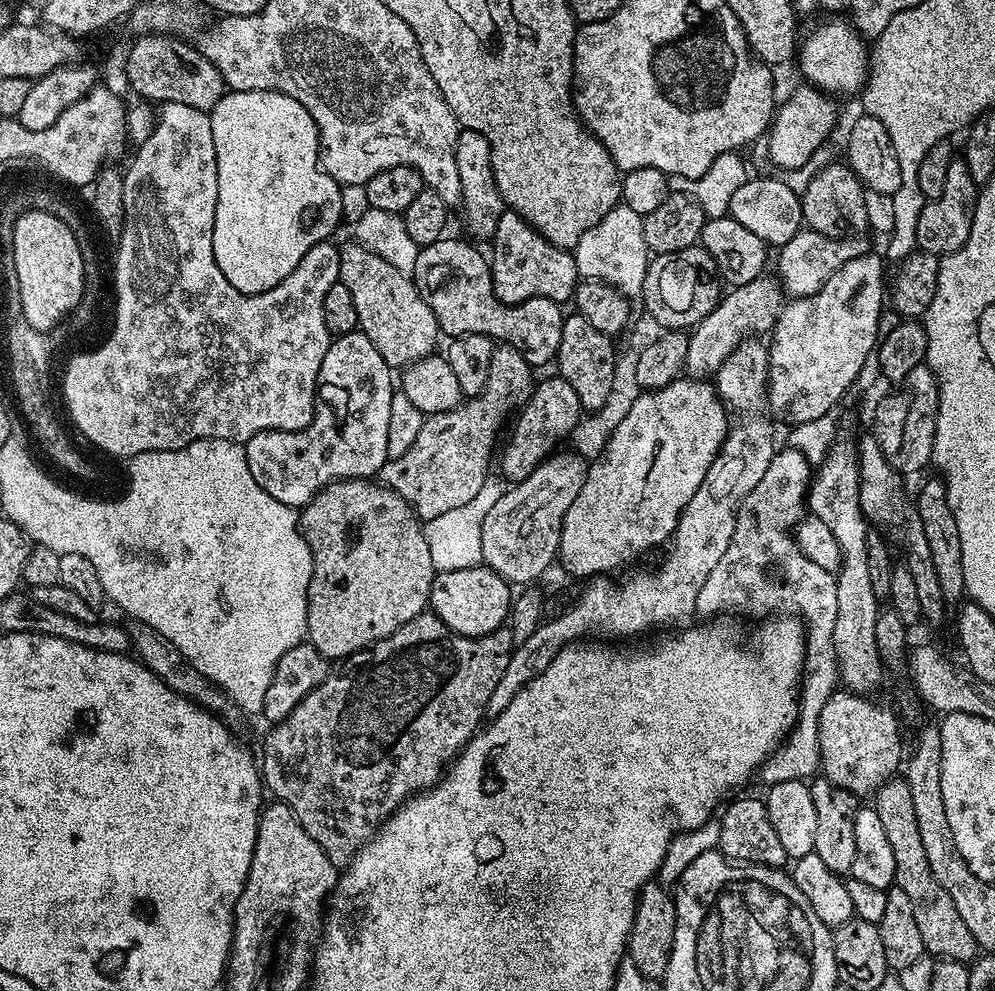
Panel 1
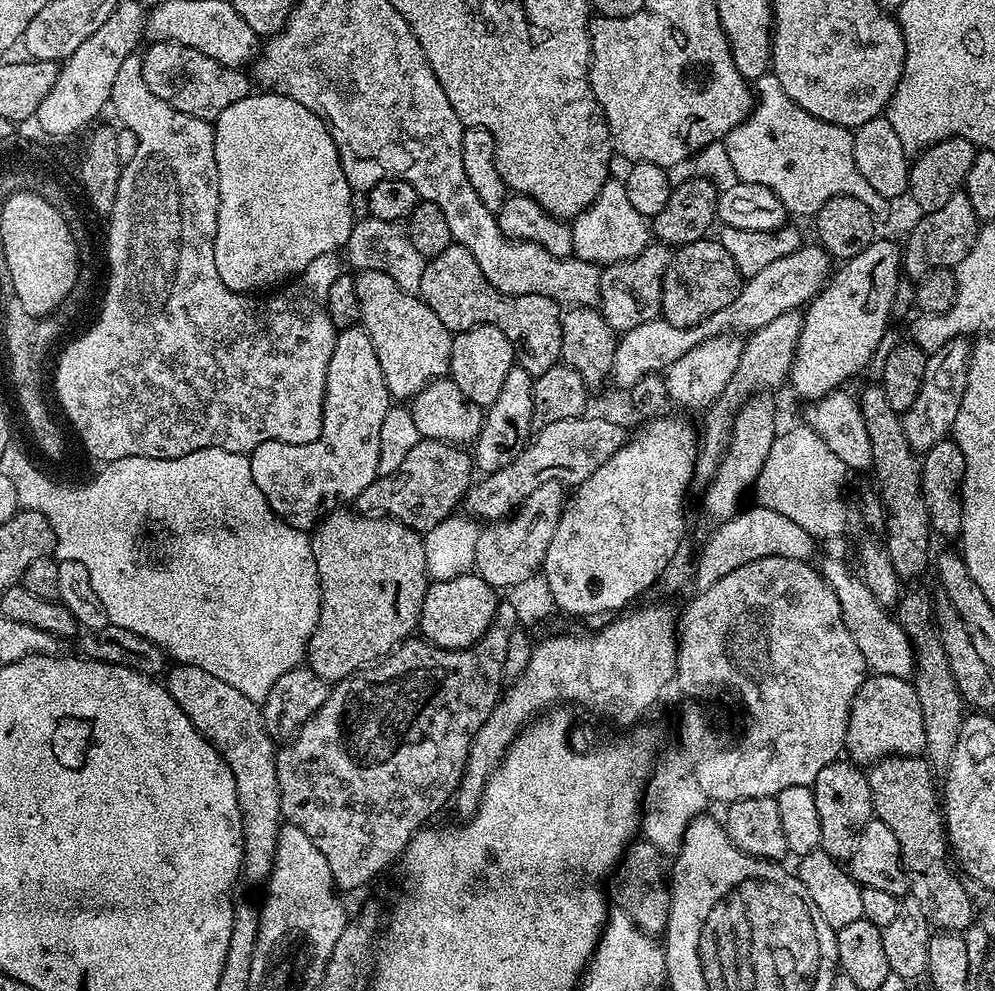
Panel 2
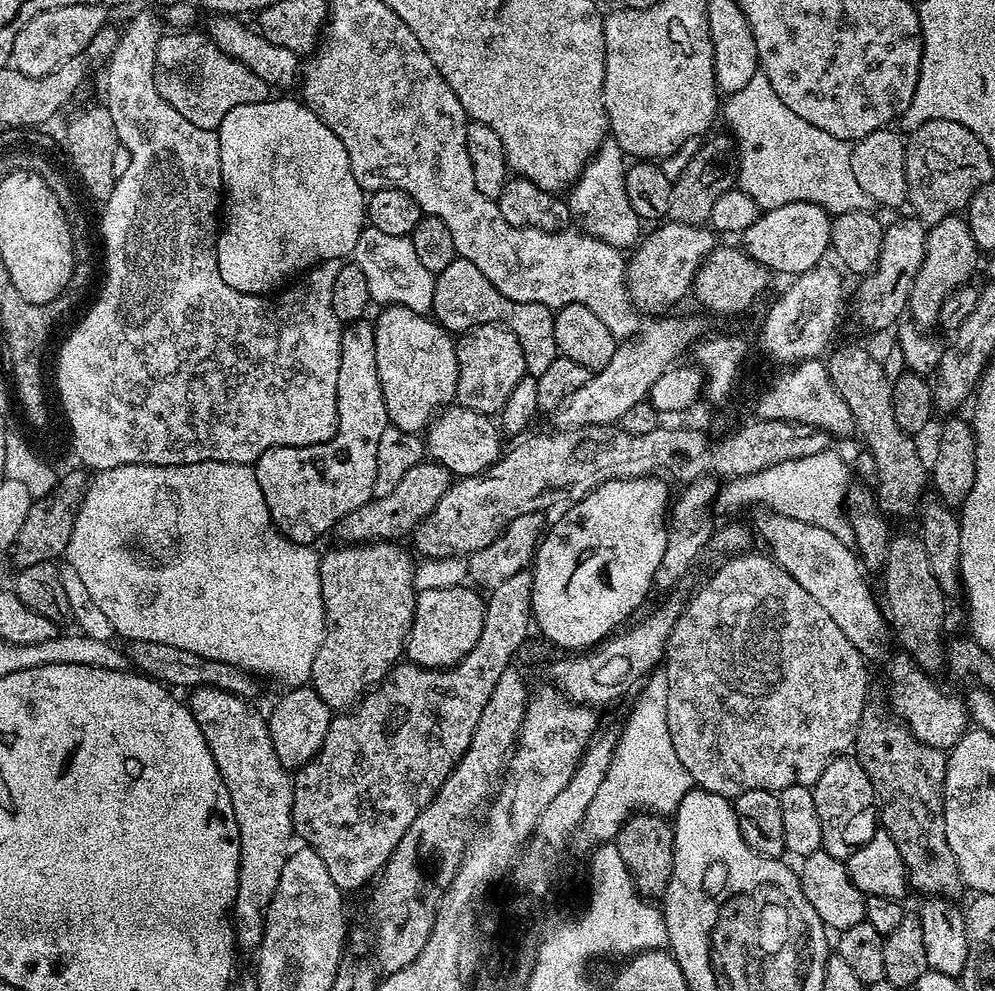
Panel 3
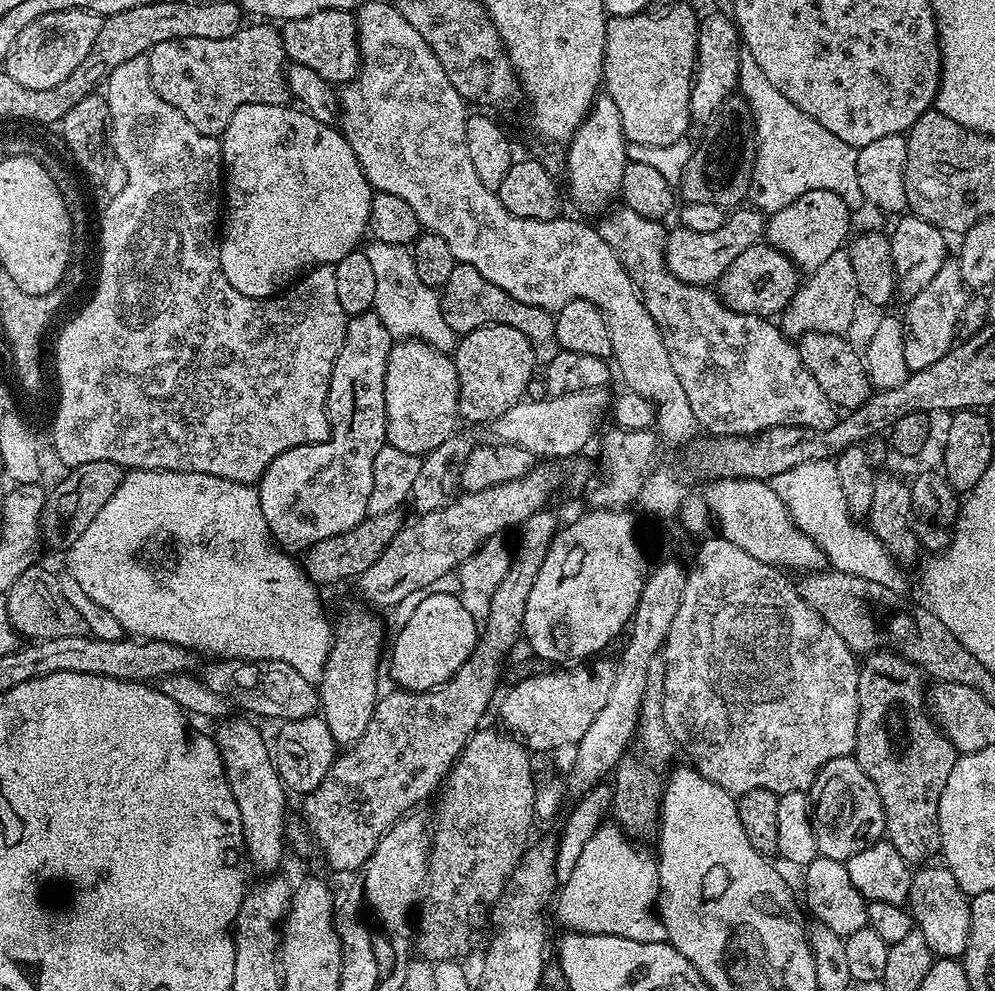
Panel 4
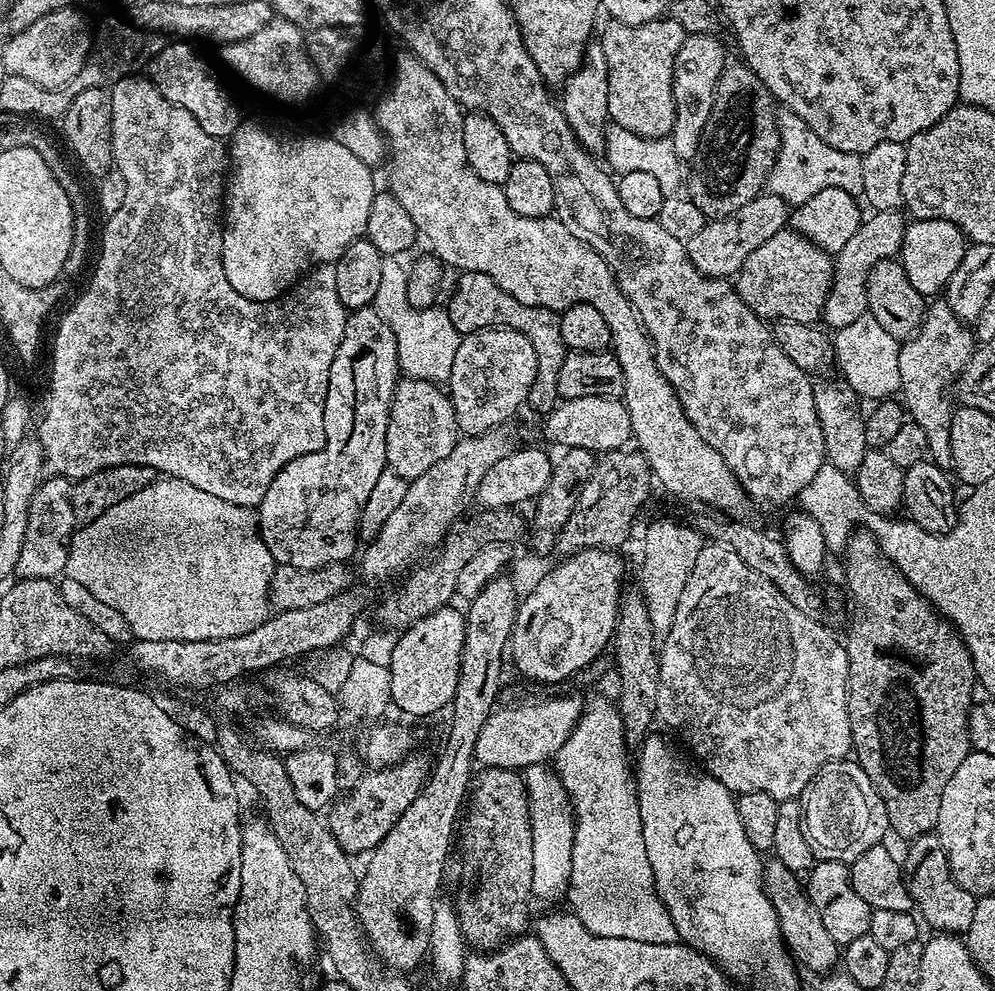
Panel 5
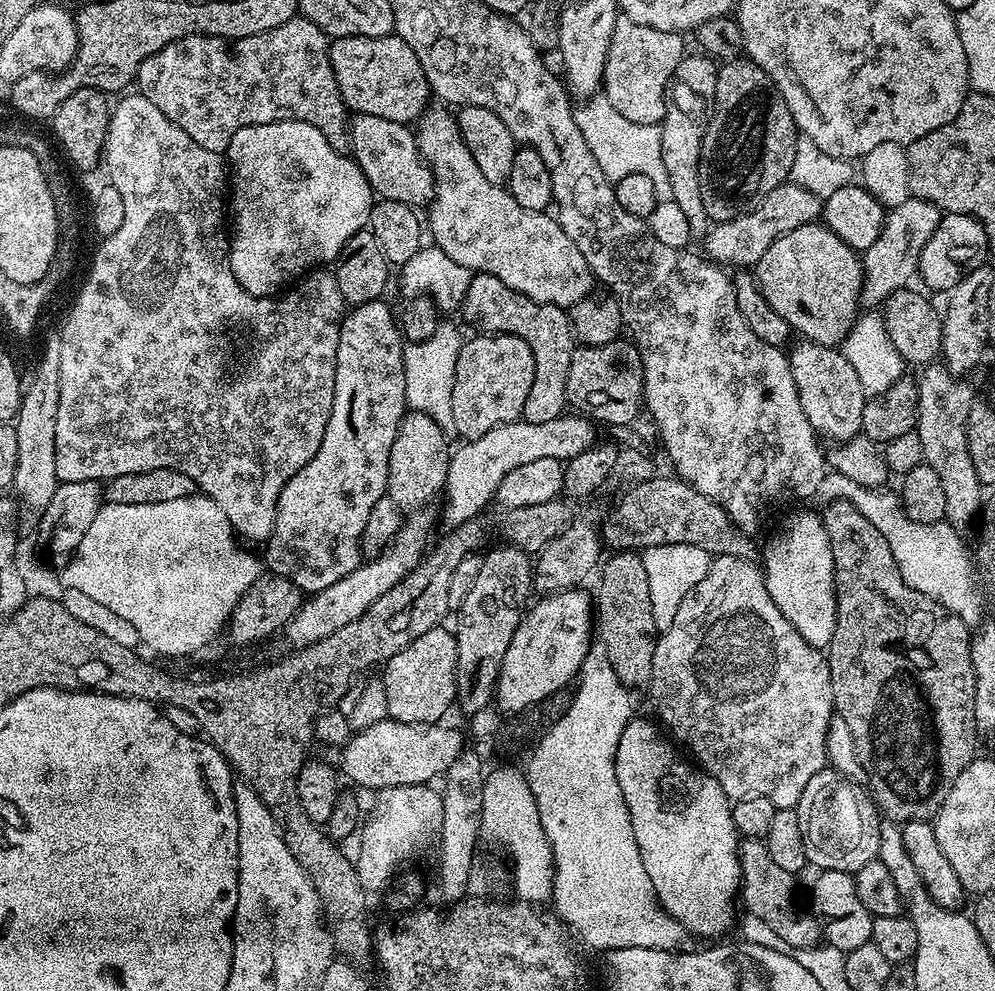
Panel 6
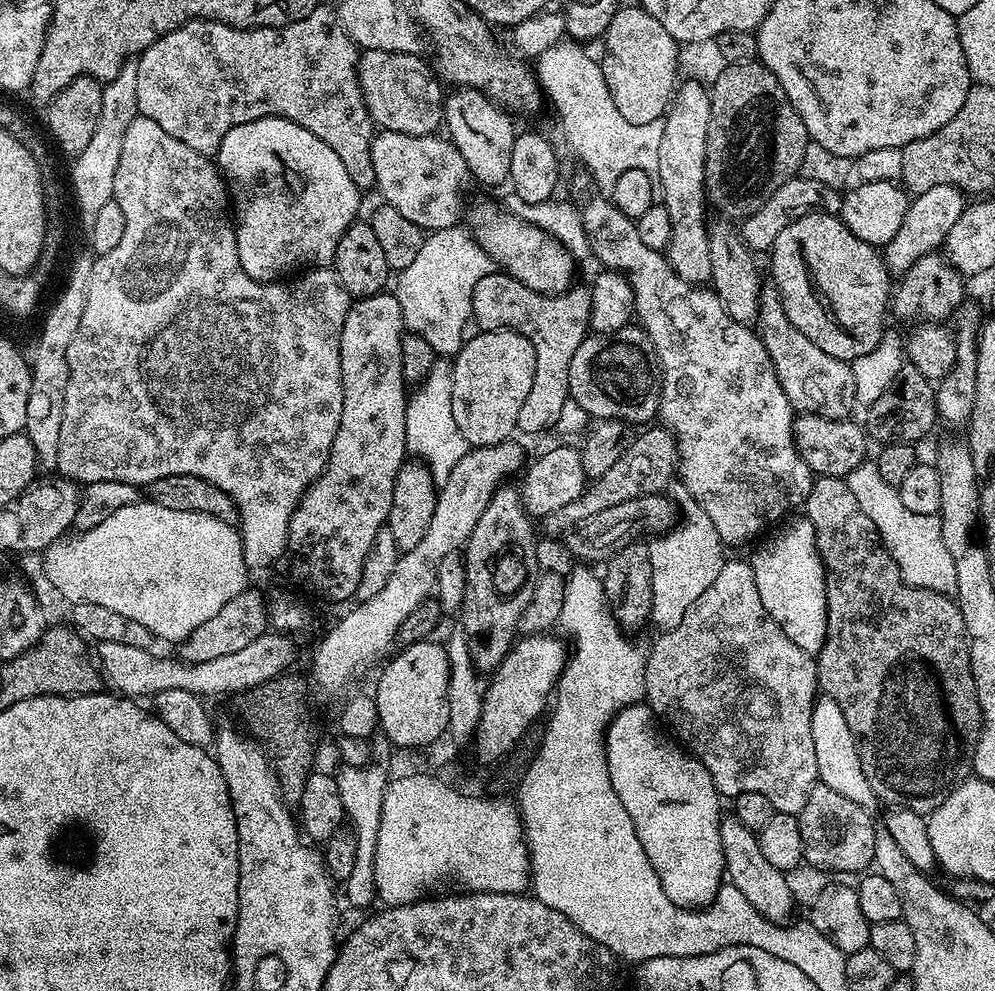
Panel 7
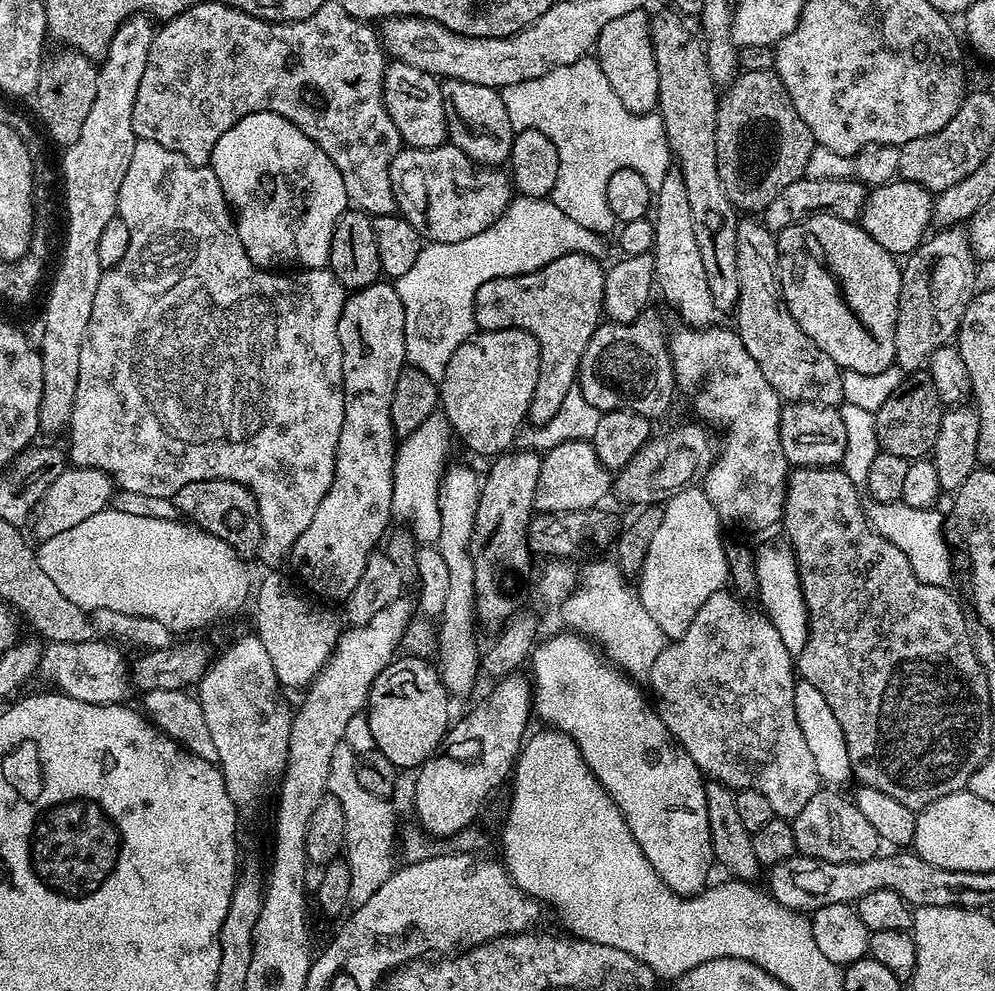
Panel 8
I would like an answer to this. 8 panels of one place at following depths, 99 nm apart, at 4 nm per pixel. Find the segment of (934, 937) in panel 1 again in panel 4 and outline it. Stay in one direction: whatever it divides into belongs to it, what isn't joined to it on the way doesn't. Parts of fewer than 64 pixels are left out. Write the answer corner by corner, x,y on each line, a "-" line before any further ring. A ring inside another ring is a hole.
895,650
873,651
863,657
858,674
858,730
854,758
862,770
874,782
884,807
884,831
886,839
902,854
909,865
920,866
940,852
940,827
938,826
938,802
950,770
954,770
957,758
955,746
936,726
926,707
926,676
920,668
911,664

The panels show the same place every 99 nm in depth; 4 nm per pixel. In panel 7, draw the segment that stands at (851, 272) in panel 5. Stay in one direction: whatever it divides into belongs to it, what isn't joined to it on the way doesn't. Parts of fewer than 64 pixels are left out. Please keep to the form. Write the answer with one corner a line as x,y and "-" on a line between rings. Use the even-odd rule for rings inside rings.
949,184
930,186
930,190
917,192
911,197
906,218
902,220
902,227
898,234
888,244
883,245
882,255
889,273
903,274
918,262
918,258
931,256
937,250
943,249
944,239
950,234
954,222
962,218
962,210
966,203
966,193
960,188

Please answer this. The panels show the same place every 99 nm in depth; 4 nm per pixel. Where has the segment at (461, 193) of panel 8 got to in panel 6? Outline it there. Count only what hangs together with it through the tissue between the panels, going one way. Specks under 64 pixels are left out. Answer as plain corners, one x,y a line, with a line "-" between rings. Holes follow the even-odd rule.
356,114
348,121
348,142
352,159
366,174
379,199
413,206
424,206
431,201
436,179
418,150
416,133
409,125
390,122
390,118
378,118
375,114

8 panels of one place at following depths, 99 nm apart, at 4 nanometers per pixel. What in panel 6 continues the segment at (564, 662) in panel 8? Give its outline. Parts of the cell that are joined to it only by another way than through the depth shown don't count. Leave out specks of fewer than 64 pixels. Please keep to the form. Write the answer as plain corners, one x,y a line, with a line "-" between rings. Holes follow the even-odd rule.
634,718
622,730
622,738
618,738
616,747
618,784
622,786
622,798
626,798
626,806
630,810
638,854
642,858
642,866
646,866
650,886
654,886
660,905
693,937
720,938
731,926
732,919
733,924
737,919
736,908
732,903
735,900
737,903
740,887
740,853
732,804
716,779
695,763
687,764
680,760
676,753
677,745
653,724
648,720

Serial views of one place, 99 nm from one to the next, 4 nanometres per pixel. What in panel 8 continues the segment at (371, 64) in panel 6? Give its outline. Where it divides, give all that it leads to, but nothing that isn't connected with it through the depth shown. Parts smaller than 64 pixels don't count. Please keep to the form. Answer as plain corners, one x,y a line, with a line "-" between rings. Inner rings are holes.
392,60
384,70
384,105
398,126
401,141
410,148
437,148
448,140
444,123
441,81
401,60

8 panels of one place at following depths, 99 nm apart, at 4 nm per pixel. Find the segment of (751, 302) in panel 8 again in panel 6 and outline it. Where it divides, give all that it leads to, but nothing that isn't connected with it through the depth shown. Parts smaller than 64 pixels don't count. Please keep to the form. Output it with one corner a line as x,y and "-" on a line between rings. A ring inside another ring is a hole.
805,339
799,343
791,345
792,352
790,348
787,353
788,365
790,374
794,374
794,386
798,386
798,402
802,402
802,410
806,410
806,418
810,418
810,426
816,431
817,437
825,441
828,439
828,442
839,442
861,435
866,397
857,371
839,347
815,344

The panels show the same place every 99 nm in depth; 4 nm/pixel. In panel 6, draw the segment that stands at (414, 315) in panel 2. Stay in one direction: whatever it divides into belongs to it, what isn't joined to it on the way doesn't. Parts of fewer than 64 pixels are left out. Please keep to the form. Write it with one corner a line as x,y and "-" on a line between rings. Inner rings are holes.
409,411
400,423
394,446
390,446
390,466
388,467
388,490
386,495
398,506
402,514
411,514
425,507
441,493
450,459
450,447
446,433
430,418
421,412

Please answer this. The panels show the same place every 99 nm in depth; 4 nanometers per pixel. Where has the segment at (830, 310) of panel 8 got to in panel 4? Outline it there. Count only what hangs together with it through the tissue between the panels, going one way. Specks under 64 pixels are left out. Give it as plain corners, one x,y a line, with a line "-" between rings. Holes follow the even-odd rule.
761,242
750,246
750,250
742,250
742,254
738,254
738,258
734,258
730,266
726,266
714,285
714,291
730,310
776,318
792,301
801,283
801,273
792,260
786,258
786,254
782,254
777,248

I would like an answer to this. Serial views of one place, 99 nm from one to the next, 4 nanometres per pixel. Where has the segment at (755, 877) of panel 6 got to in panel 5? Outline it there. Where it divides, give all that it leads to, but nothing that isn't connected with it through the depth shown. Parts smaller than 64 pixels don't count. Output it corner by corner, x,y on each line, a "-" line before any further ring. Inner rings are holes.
775,858
764,860
764,893
768,896
778,916
778,926
784,938
784,945
791,952
793,960
801,969
809,968
815,974
827,974
837,967
842,960
841,945
830,938
826,925
822,922
814,902
810,902
801,877
791,872
782,862

